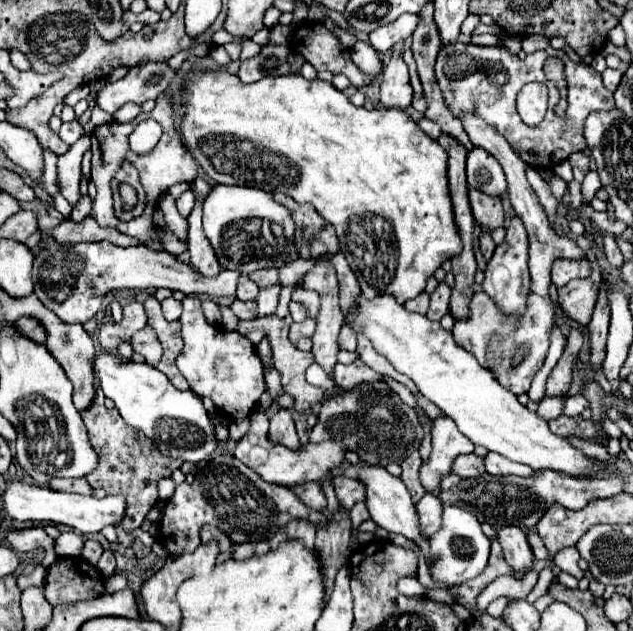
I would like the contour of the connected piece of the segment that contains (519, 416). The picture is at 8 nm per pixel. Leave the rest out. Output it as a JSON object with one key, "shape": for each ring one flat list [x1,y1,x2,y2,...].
{"shape":[[362,294,356,304,348,308,344,324,356,336,366,336,378,354,386,356,398,372,412,378,420,394,452,418,458,430,474,444,480,444,490,452,498,452,514,462,528,464,532,470,550,468,570,476,584,476,600,468,580,450,572,448,566,438,552,434,546,420,520,404,512,392,494,380,492,372,478,364,472,352,466,352,454,342,452,332,444,330,440,322,408,312,402,304,396,304,394,296,380,294,372,300,364,300]]}

